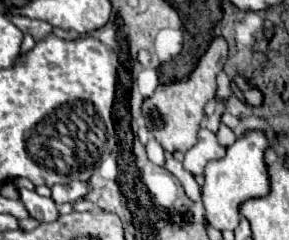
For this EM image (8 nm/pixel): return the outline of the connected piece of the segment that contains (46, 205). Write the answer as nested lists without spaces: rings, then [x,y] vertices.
[[[19,190],[21,194],[21,202],[25,204],[27,212],[39,220],[39,222],[55,222],[59,218],[59,210],[57,204],[53,202],[53,198],[43,198],[37,192],[31,190]]]

